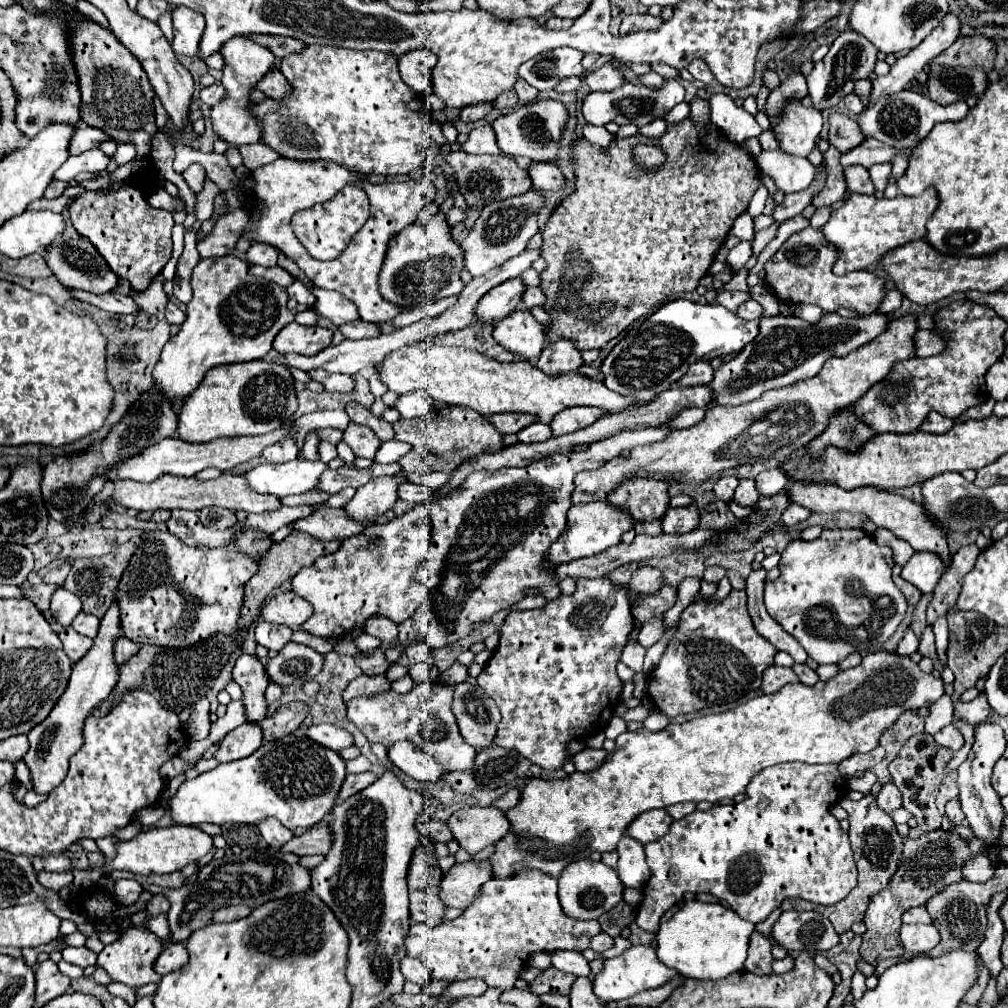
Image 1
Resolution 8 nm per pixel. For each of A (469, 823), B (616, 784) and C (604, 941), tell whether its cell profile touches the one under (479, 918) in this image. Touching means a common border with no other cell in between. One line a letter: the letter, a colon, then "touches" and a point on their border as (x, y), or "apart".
A: apart
B: touches (527, 868)
C: touches (593, 936)

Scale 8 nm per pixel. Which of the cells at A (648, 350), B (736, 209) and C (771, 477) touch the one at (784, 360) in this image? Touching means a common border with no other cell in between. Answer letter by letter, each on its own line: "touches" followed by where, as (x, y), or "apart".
A: touches (749, 341)
B: apart
C: apart

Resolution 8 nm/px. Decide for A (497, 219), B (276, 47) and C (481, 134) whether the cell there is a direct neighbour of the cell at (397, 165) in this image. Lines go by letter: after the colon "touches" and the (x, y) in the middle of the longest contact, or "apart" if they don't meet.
A: apart
B: touches (295, 52)
C: apart

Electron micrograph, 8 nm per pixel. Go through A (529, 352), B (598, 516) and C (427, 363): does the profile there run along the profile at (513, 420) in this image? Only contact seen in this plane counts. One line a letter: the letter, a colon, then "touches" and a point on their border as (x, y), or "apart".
A: apart
B: apart
C: touches (514, 412)

